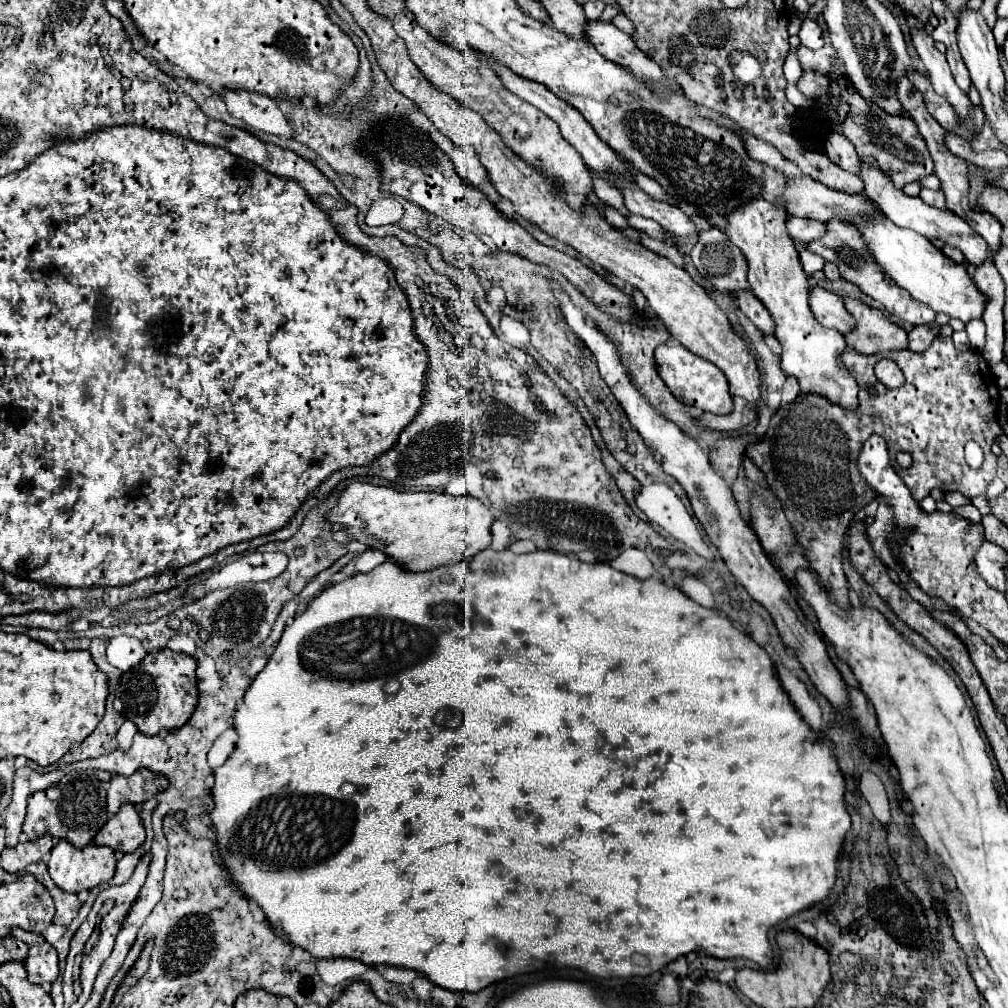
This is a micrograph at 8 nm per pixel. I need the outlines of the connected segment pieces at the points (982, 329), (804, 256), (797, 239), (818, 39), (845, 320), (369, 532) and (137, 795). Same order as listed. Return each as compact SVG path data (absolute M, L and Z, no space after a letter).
M974 319L965 325L970 348L981 352L986 342L986 326L983 319Z
M799 248L799 256L801 256L801 264L803 264L803 270L805 270L807 276L813 276L815 272L823 270L823 266L825 266L825 260L821 256L811 254L805 248Z
M789 216L787 218L787 232L795 244L807 244L807 242L817 240L819 236L825 234L825 224L817 222L817 220L809 220L809 218Z
M803 18L799 38L801 38L801 44L807 48L821 48L823 46L823 32L817 26L817 22L811 18Z
M821 286L811 288L809 306L813 316L827 328L835 328L841 334L845 334L855 326L855 320L843 306L843 298Z
M365 482L349 484L337 506L327 514L327 520L343 524L355 540L383 550L411 572L435 570L463 560L471 562L483 548L491 546L491 524L495 522L489 506L473 496L397 492Z
M137 770L133 776L113 776L107 790L107 812L113 816L123 804L143 804L167 788L161 774L151 770Z

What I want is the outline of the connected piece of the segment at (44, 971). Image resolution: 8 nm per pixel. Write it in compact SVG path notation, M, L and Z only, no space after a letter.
M13 928L11 934L17 940L23 940L29 946L29 954L27 954L27 960L25 960L29 980L33 984L51 984L51 982L55 982L55 978L59 974L55 948L41 934L27 932L23 928Z

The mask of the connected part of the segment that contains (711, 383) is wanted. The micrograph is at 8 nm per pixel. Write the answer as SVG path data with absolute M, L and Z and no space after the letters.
M681 344L657 346L655 364L657 364L659 376L663 378L663 382L671 390L671 394L677 400L681 400L683 404L693 406L703 412L711 412L711 414L729 414L733 410L733 400L729 394L727 378L723 376L723 372L715 364L705 362L703 358L685 350Z

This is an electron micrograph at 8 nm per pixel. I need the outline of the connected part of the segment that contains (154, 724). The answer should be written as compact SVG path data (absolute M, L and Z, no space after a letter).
M163 648L155 654L147 654L135 668L121 676L119 698L123 702L123 716L131 720L145 736L155 736L159 730L175 730L183 726L197 704L197 662L193 656Z

